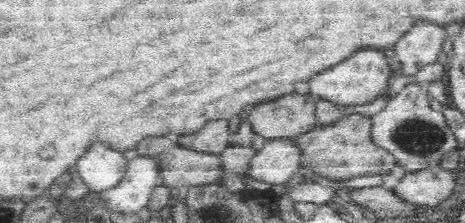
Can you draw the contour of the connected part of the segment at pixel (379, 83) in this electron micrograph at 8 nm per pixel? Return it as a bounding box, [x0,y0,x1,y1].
[307,47,392,106]

